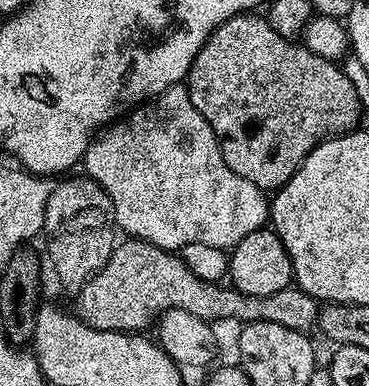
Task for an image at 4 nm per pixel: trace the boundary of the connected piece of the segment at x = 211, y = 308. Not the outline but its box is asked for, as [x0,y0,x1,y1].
[74,237,320,333]

